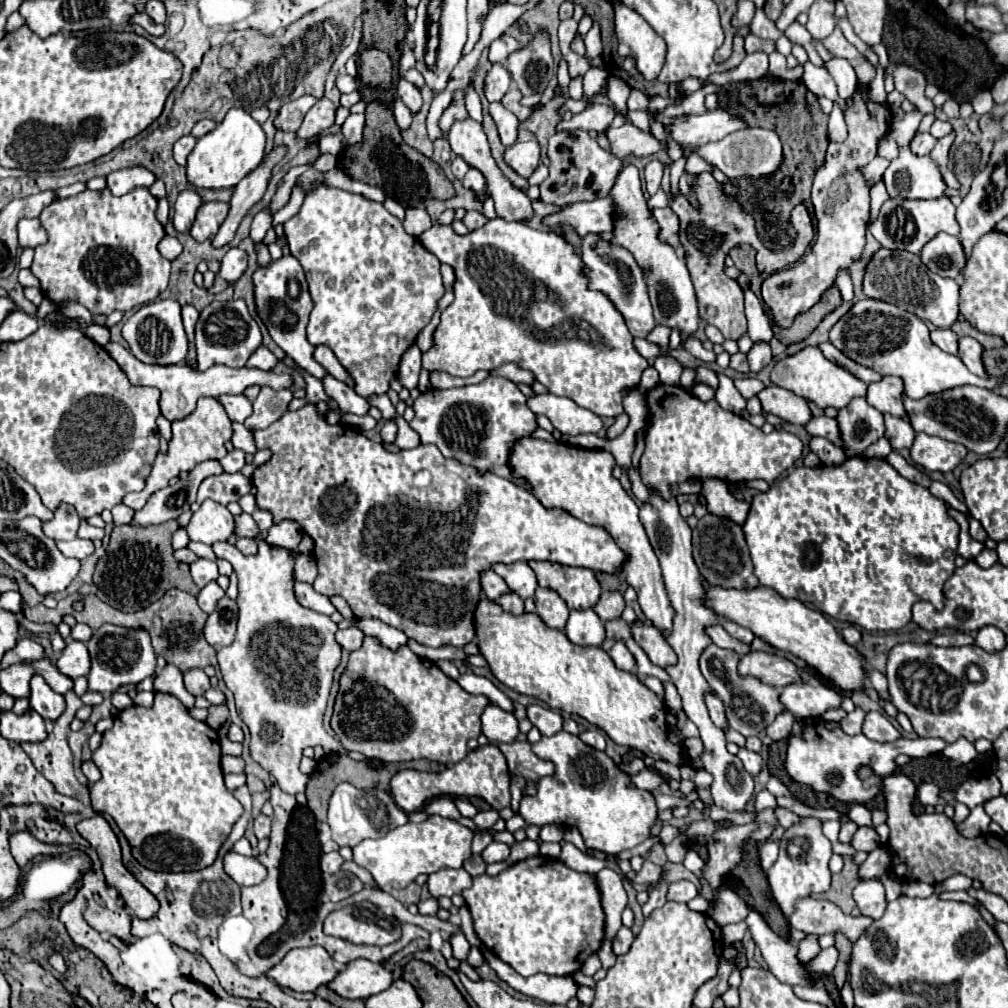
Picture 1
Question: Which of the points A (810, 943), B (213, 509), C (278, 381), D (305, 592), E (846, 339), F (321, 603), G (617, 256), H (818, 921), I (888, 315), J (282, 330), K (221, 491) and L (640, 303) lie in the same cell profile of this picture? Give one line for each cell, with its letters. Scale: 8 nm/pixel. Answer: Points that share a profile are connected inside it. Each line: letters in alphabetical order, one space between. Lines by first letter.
A
B
C
D F
E I
G L
H
J
K

